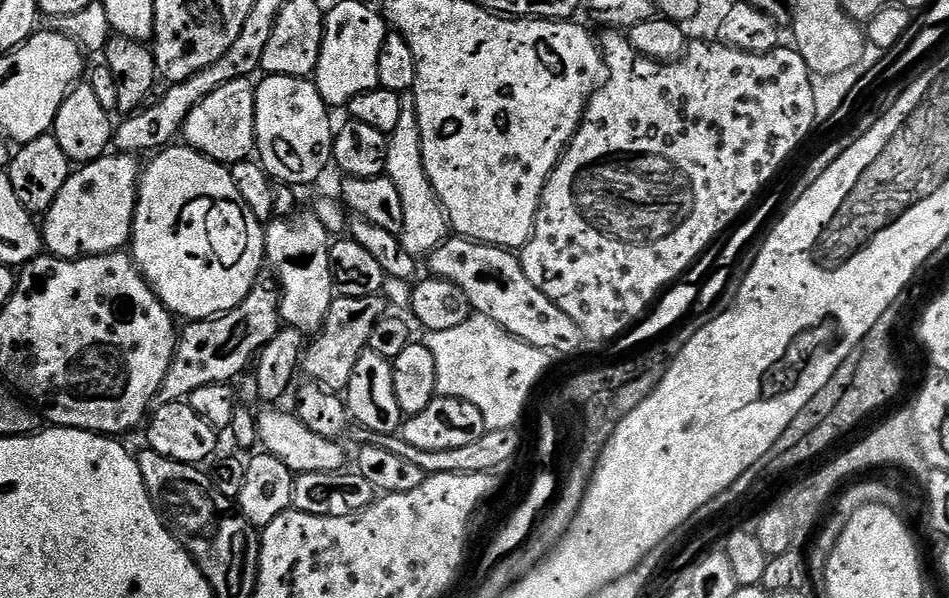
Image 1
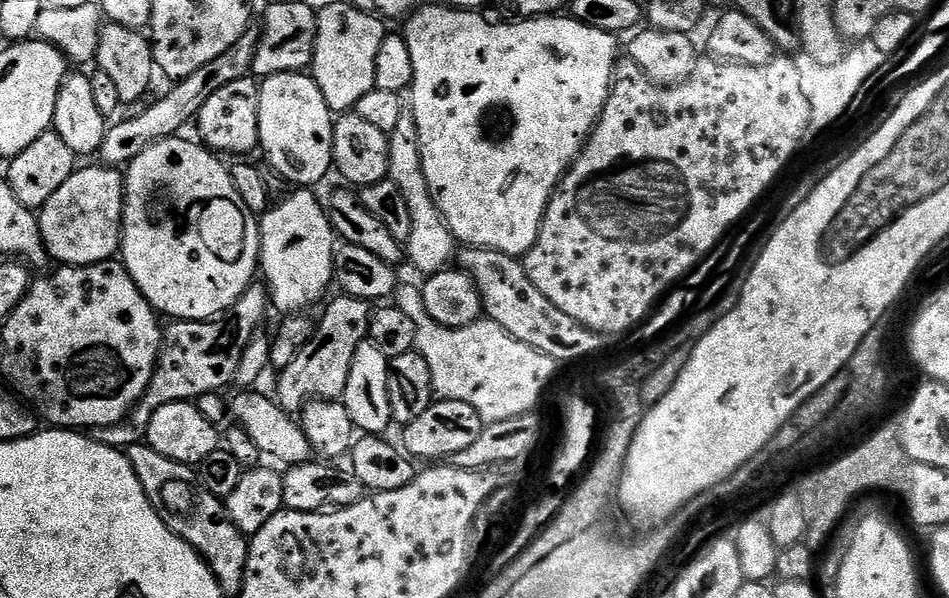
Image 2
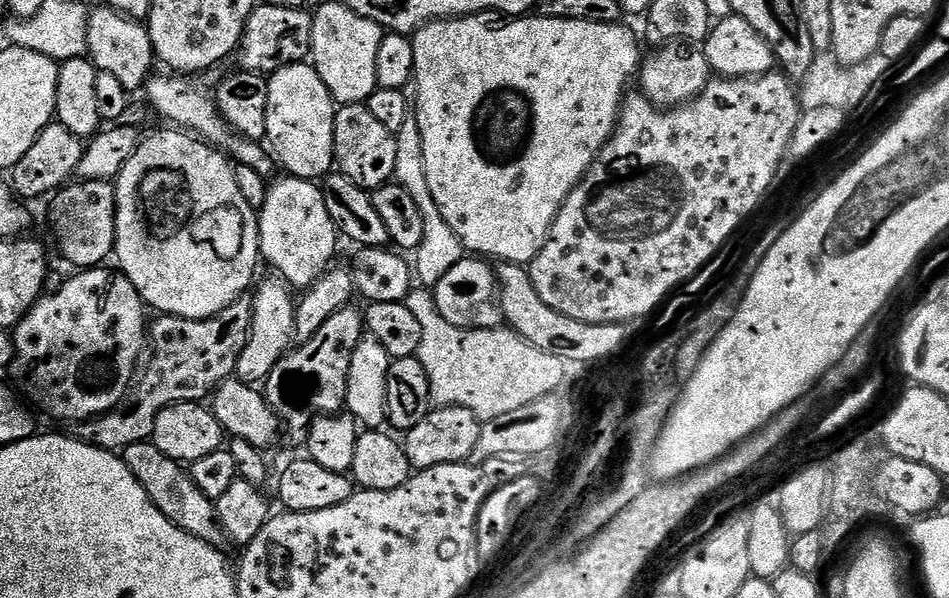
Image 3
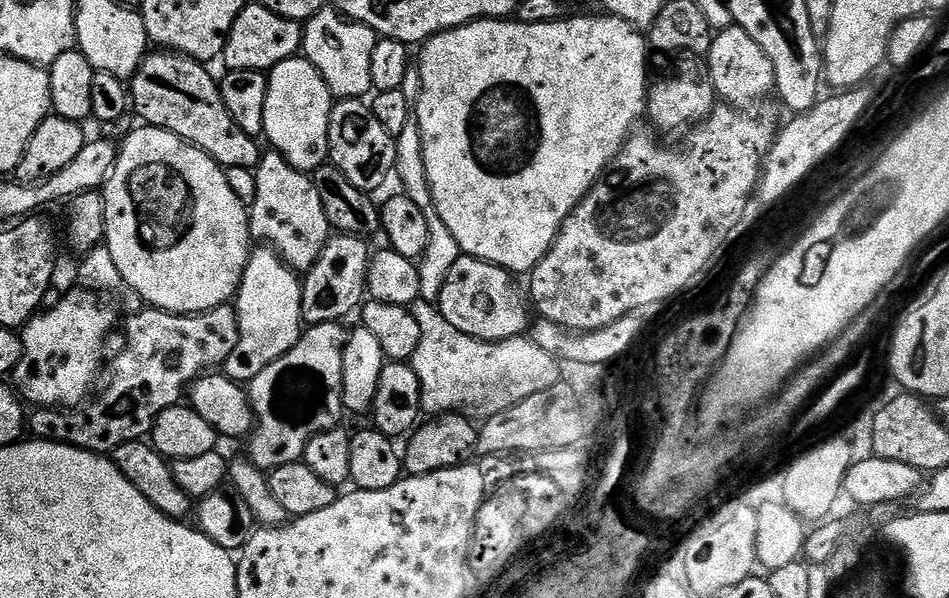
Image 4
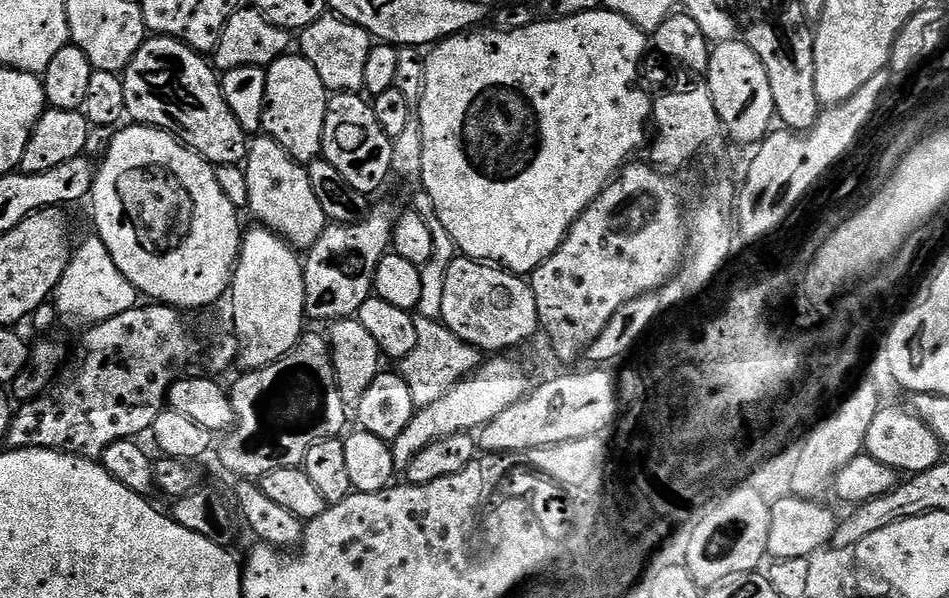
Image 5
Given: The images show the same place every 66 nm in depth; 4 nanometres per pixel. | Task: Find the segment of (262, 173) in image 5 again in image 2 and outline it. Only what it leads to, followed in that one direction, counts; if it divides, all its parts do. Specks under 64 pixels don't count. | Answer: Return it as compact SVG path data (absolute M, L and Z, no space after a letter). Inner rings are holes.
M292 190L283 199L277 199L268 211L259 217L260 226L260 262L259 271L264 272L263 279L270 293L270 304L280 314L304 314L320 299L323 301L329 295L328 287L334 284L332 262L336 259L338 237L332 231L332 223L328 220L325 205L315 196L312 190Z

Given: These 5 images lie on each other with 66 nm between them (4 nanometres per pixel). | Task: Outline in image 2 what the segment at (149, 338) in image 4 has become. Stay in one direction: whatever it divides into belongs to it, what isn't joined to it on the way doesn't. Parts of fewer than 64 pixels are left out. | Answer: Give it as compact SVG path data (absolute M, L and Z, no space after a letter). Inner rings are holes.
M254 282L238 298L235 309L221 315L219 318L211 320L176 320L169 323L172 325L169 328L167 325L162 332L160 359L156 361L156 369L150 378L150 386L146 390L146 394L120 424L95 429L94 439L106 446L121 450L127 450L132 444L145 443L150 418L154 418L154 410L158 410L158 406L170 406L170 402L175 400L196 402L199 401L199 396L208 396L211 392L226 387L228 383L231 385L236 379L238 362L242 362L242 354L248 343L261 331L260 323L263 322L264 315L267 312L270 312L270 293L263 283Z

